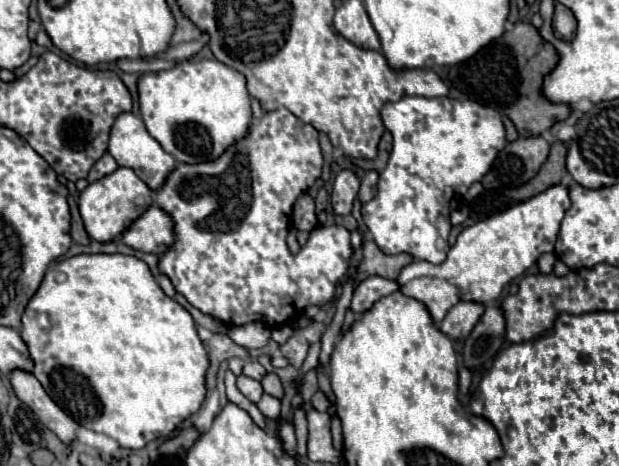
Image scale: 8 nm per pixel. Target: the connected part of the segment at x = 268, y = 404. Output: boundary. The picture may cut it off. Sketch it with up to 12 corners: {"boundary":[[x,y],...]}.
{"boundary":[[263,394],[257,408],[267,418],[277,418],[281,402]]}

